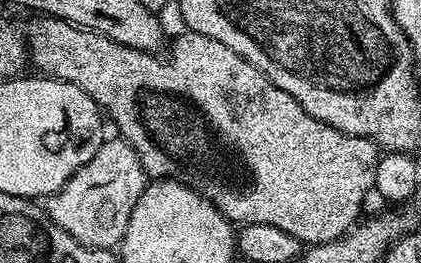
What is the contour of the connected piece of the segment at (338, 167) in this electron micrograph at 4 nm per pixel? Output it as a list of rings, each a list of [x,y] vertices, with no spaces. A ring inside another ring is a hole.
[[[37,16],[34,17],[33,27],[28,27],[27,34],[31,39],[31,66],[34,66],[34,71],[40,72],[42,75],[48,76],[50,78],[58,78],[64,82],[70,82],[75,84],[83,92],[87,92],[87,96],[91,96],[94,102],[97,103],[98,107],[106,115],[109,114],[113,117],[113,122],[118,126],[120,137],[124,138],[126,142],[131,144],[131,148],[135,148],[135,152],[139,156],[139,160],[143,164],[146,175],[153,180],[176,180],[179,182],[184,182],[185,185],[189,186],[193,190],[198,190],[201,195],[208,200],[208,202],[217,209],[225,218],[228,218],[230,222],[234,224],[244,224],[250,226],[251,224],[271,224],[271,228],[283,228],[283,232],[291,232],[291,236],[298,238],[302,244],[308,244],[309,246],[318,246],[324,242],[330,242],[336,238],[343,237],[344,234],[349,233],[354,226],[358,225],[359,219],[362,217],[361,209],[365,206],[365,197],[368,194],[372,195],[374,193],[373,185],[375,184],[375,168],[377,167],[377,160],[379,157],[379,147],[377,147],[370,138],[360,138],[359,136],[351,136],[350,134],[344,134],[339,132],[335,128],[331,128],[327,124],[323,124],[319,120],[315,120],[315,116],[311,116],[302,106],[297,103],[287,92],[283,92],[283,88],[279,88],[275,83],[271,81],[269,77],[263,72],[259,72],[259,68],[255,68],[247,60],[243,60],[243,56],[239,56],[235,52],[231,52],[231,48],[227,48],[227,44],[219,44],[219,40],[211,40],[211,36],[203,36],[202,34],[195,34],[192,32],[184,32],[177,39],[172,42],[168,47],[169,55],[160,62],[157,59],[158,55],[156,53],[147,51],[147,50],[133,50],[130,46],[124,46],[119,44],[115,40],[111,40],[107,36],[102,34],[97,34],[93,30],[84,30],[82,26],[73,26],[70,22],[65,22],[61,18],[51,18],[48,16]]]

